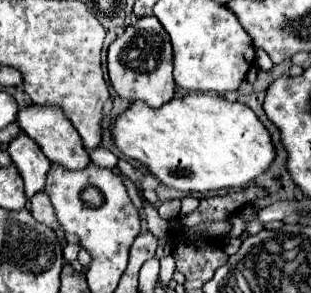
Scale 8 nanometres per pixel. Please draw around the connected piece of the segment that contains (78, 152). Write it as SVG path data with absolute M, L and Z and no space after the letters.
M28 105L18 111L18 125L40 145L40 149L52 161L52 165L60 165L66 169L82 169L90 163L90 157L82 145L78 131L74 131L72 123L64 117L64 113L58 107Z

